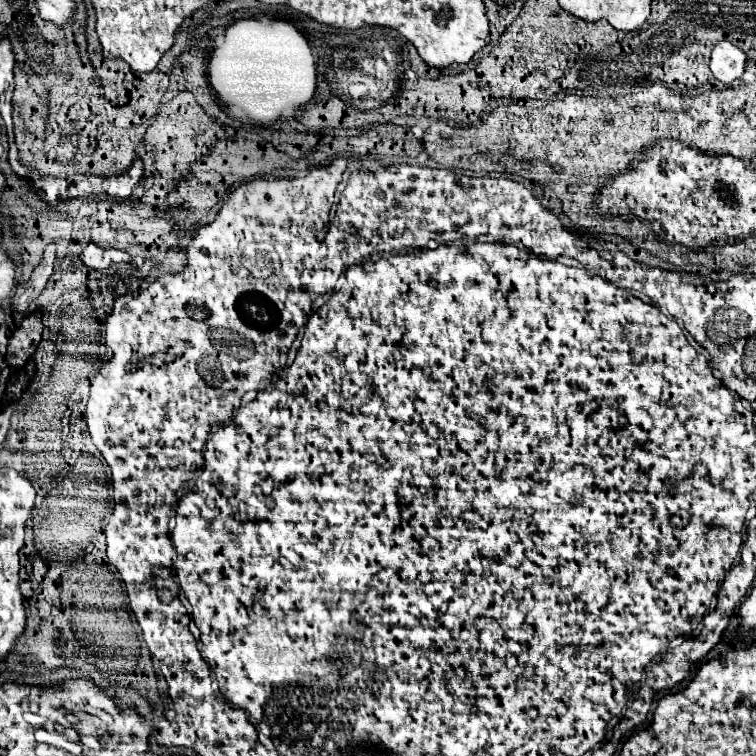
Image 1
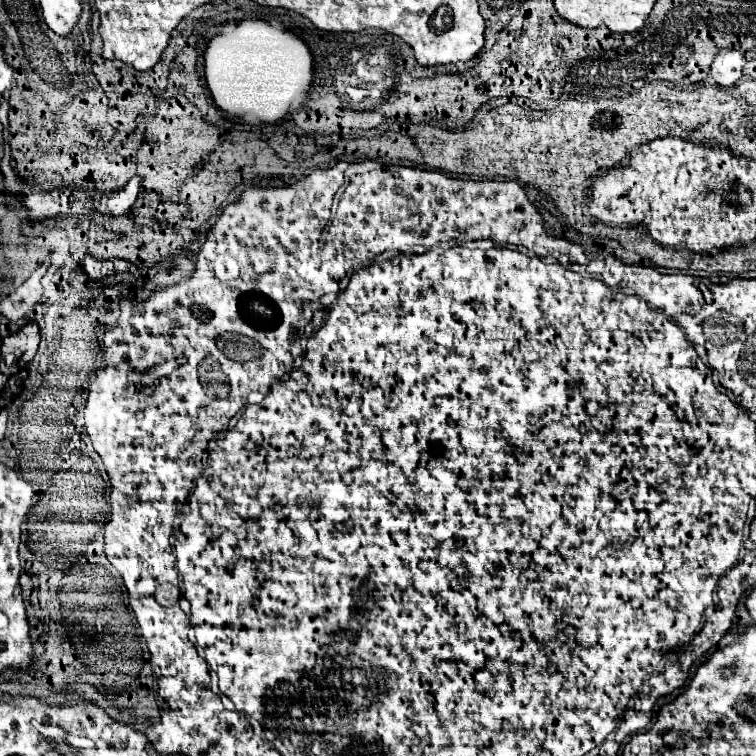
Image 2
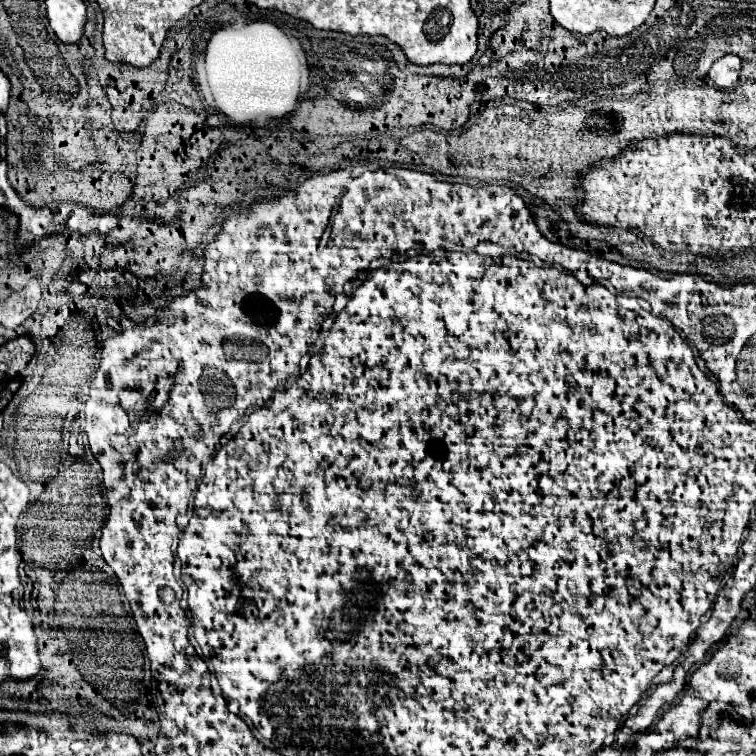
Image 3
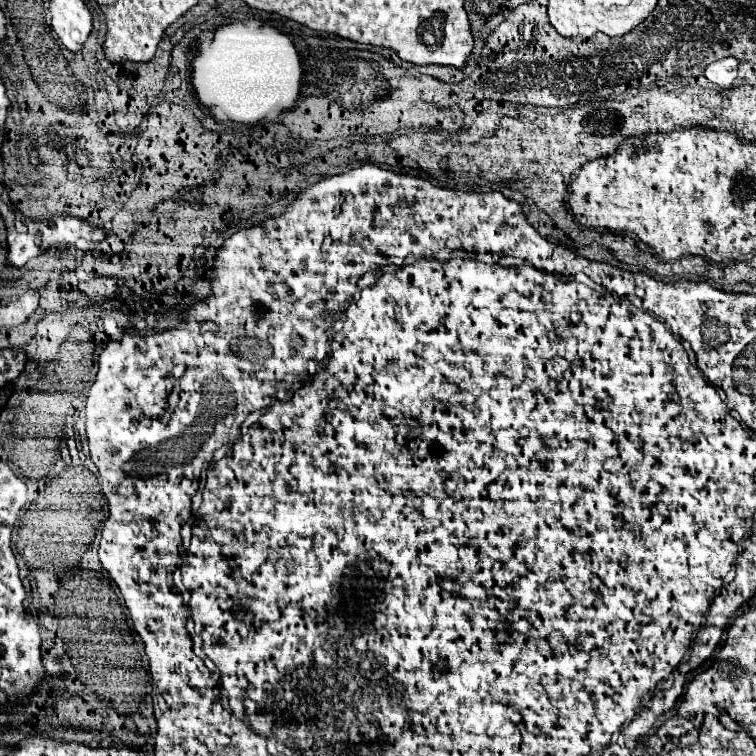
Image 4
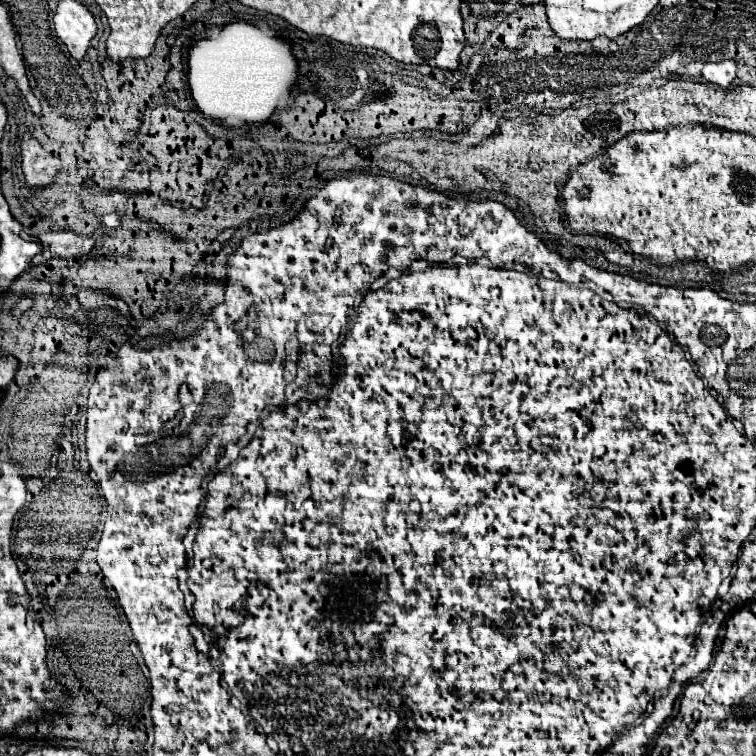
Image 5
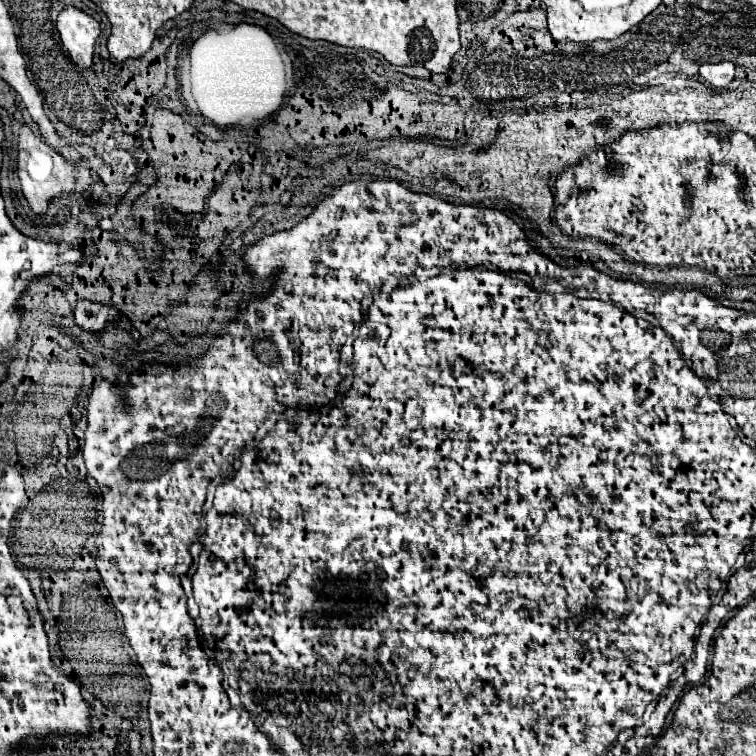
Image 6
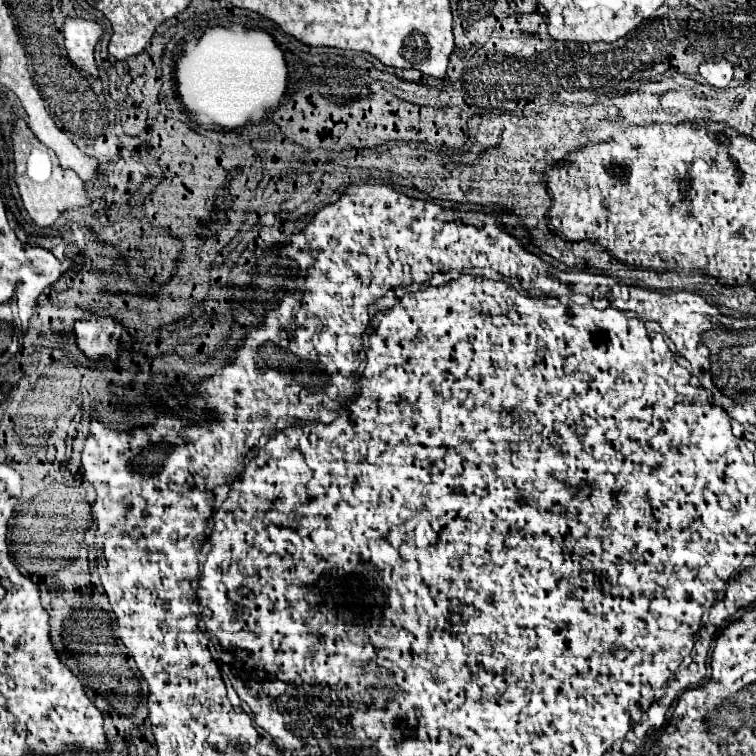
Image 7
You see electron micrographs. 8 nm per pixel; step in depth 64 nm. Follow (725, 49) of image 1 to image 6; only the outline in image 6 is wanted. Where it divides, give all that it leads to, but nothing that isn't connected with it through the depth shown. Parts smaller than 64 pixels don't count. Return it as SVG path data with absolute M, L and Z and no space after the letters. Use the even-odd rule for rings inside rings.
M718 62L718 64L702 64L700 76L710 82L714 88L728 88L734 80L734 64L732 62Z

